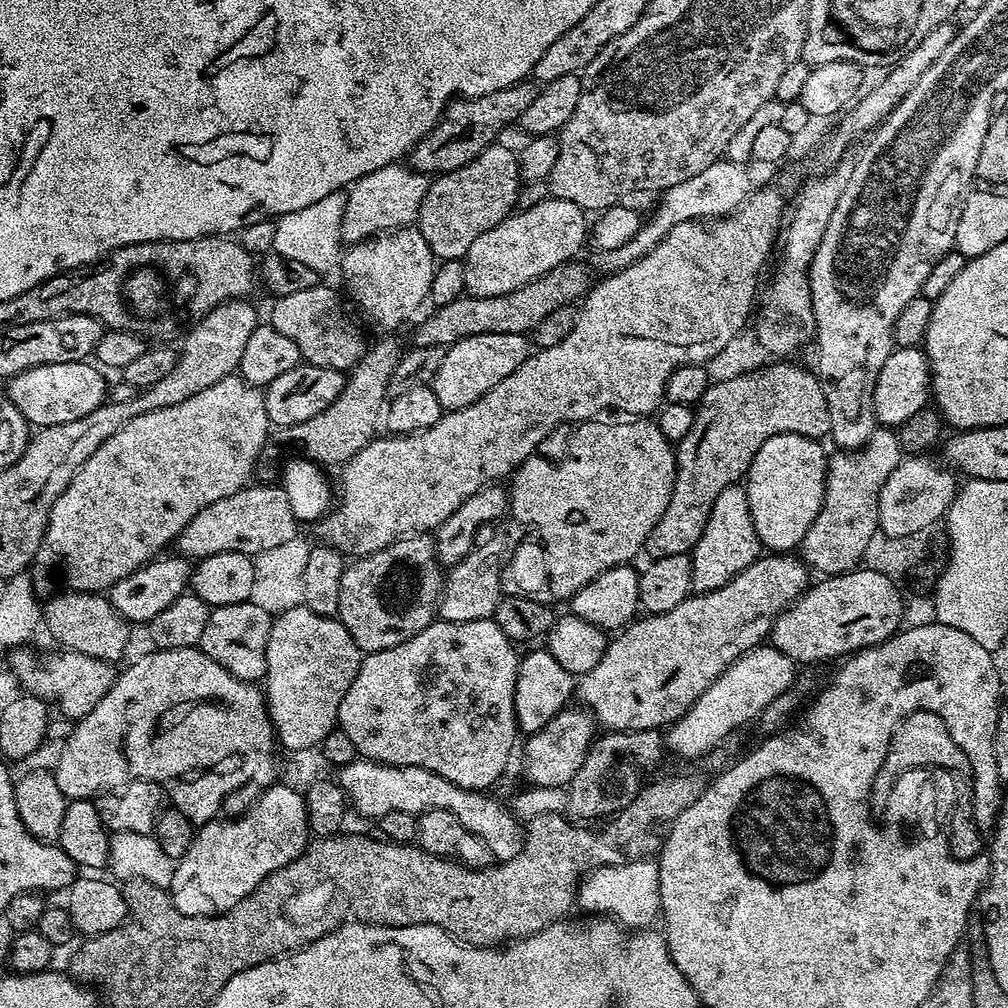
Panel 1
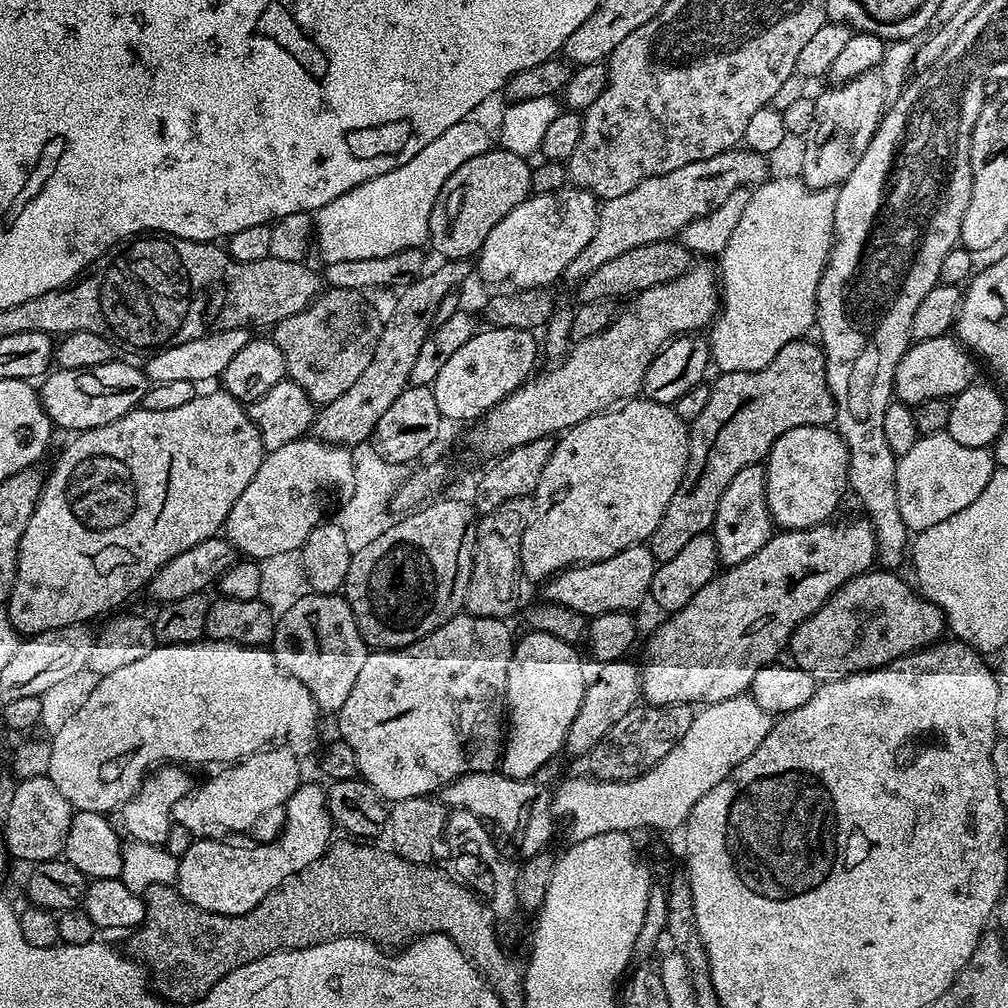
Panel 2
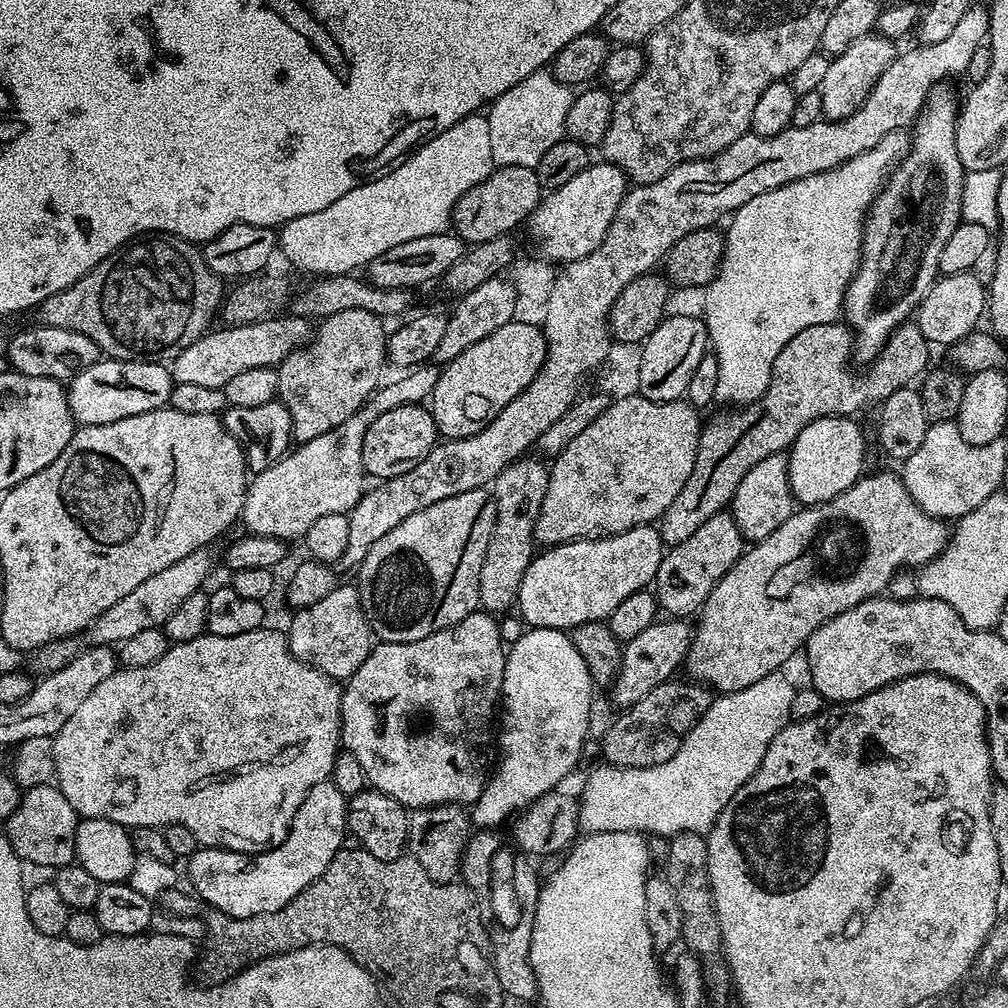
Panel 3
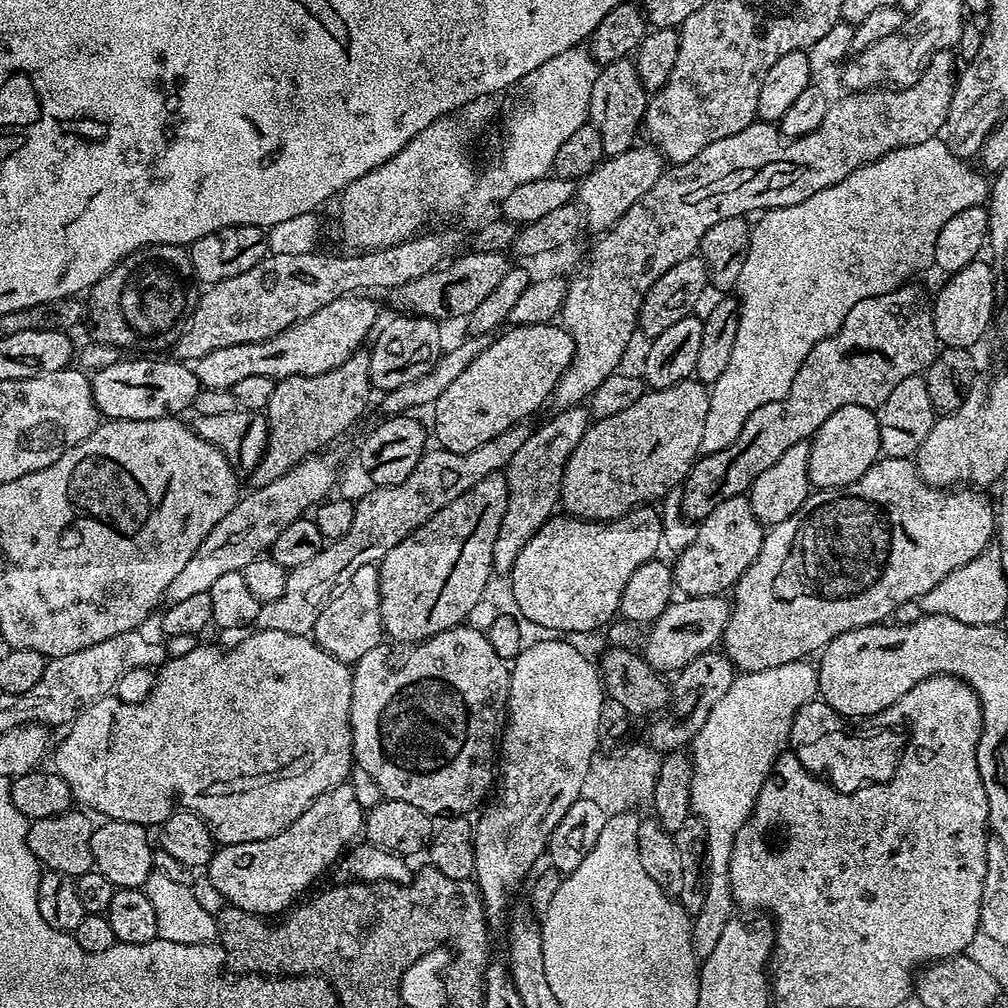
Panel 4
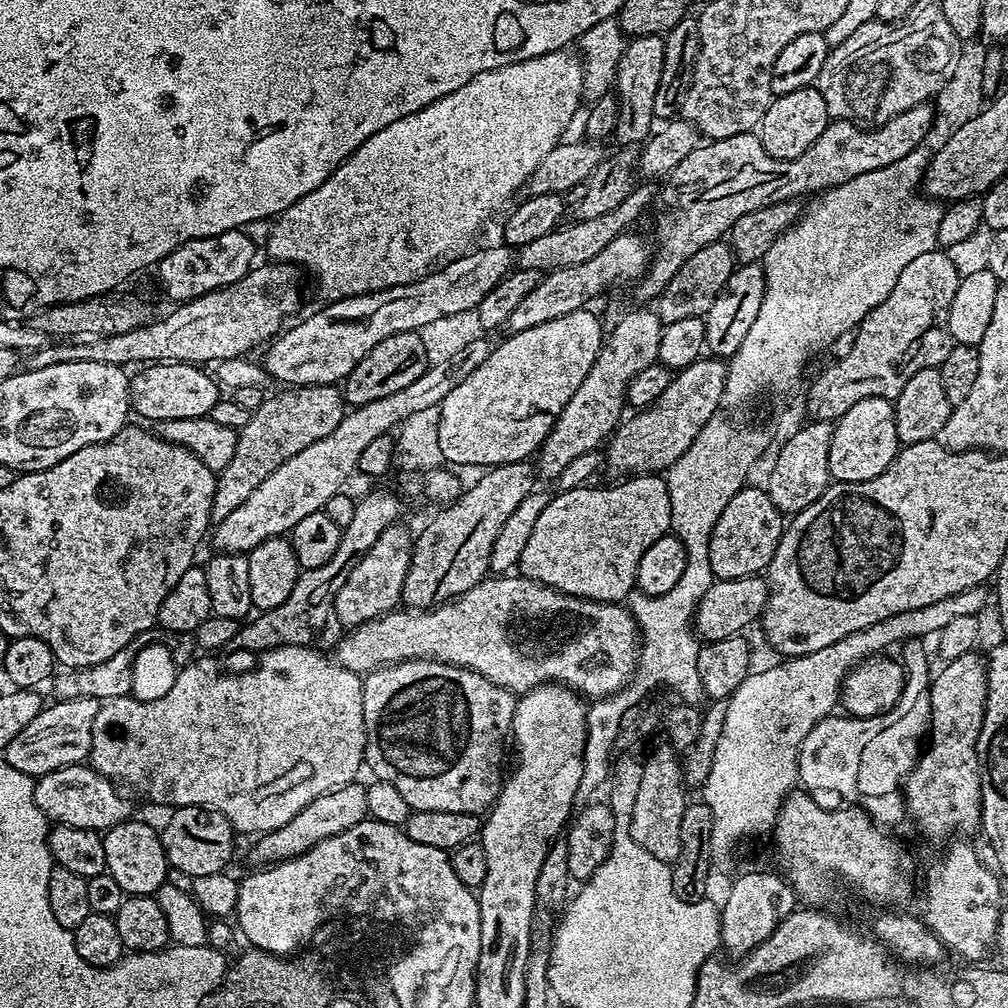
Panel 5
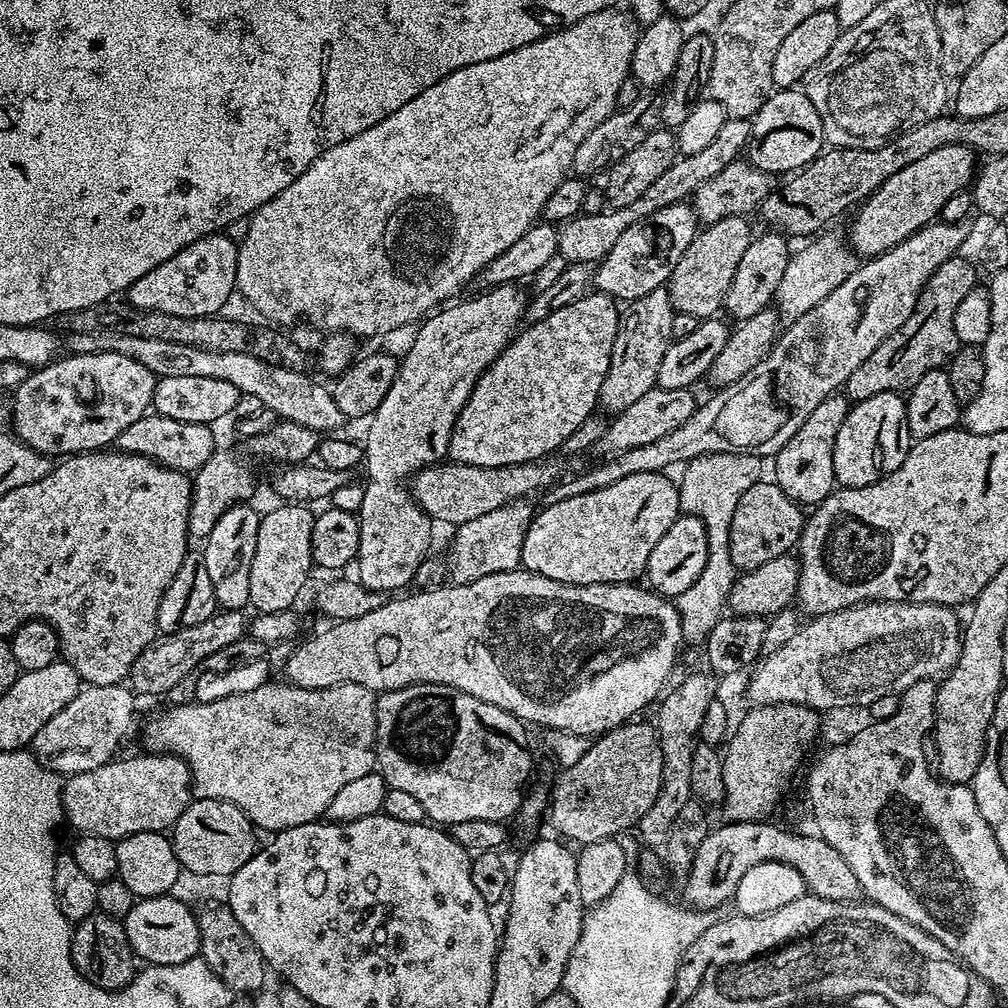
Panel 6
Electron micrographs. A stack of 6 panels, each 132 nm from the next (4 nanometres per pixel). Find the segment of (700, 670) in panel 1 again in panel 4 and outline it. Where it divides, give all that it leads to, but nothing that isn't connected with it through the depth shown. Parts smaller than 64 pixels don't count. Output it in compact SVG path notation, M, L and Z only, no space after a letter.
M889 456L881 458L862 474L860 480L847 484L844 488L821 488L813 491L806 498L806 502L797 512L790 514L786 522L778 522L771 525L764 533L764 545L758 554L758 558L742 574L734 589L734 603L732 604L732 617L724 631L722 651L732 664L740 672L757 672L758 670L770 670L774 666L782 666L786 662L794 662L811 657L825 648L831 640L838 638L838 634L849 632L862 626L870 626L887 621L902 602L919 600L926 590L934 590L946 574L958 570L958 566L966 566L968 562L974 562L978 554L982 554L993 543L996 535L996 508L983 496L983 491L972 486L960 486L952 490L941 490L932 484L927 484L920 476L915 463L911 459L903 460Z

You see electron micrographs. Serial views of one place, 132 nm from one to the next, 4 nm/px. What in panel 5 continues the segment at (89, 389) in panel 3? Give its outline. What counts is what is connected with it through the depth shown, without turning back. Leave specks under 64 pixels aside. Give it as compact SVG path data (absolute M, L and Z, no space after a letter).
M153 362L141 367L137 376L131 377L128 385L130 397L130 408L133 413L145 416L149 422L157 420L169 420L170 418L198 418L209 415L209 412L216 403L222 399L222 389L211 375L208 376L203 367L194 364L170 364L167 362Z

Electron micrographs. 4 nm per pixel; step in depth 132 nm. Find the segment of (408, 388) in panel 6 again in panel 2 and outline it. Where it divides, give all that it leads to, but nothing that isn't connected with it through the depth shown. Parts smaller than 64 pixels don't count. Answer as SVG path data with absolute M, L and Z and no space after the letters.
M309 591L308 595L302 597L277 619L276 632L272 636L270 650L276 655L278 666L282 666L284 672L298 678L298 682L306 686L317 709L321 713L332 712L331 714L339 713L342 702L346 702L350 689L354 686L354 681L358 678L358 673L361 672L370 651L358 630L356 619L352 617L348 601L343 595L314 591Z

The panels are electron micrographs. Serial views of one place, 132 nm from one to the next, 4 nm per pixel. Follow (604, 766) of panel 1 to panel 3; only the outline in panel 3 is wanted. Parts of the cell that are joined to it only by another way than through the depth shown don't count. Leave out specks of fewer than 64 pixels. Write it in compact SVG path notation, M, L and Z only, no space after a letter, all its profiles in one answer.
M699 682L676 683L659 684L635 706L619 713L620 717L605 730L604 741L600 744L607 763L619 768L645 768L670 762L670 758L678 754L678 746L682 746L685 734L708 708L710 692Z

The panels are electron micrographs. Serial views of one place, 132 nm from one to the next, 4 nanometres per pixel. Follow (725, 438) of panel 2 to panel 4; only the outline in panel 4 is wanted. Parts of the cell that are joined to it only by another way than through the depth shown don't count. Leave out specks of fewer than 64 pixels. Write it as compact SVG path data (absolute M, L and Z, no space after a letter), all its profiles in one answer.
M901 286L893 292L878 294L874 298L862 298L862 302L858 302L858 306L854 306L854 310L846 314L840 329L830 338L818 342L818 346L814 346L814 350L806 354L806 362L802 362L786 398L778 402L766 402L766 406L758 406L758 410L754 410L754 414L746 418L742 434L738 434L738 438L734 438L734 442L726 446L726 450L709 452L697 459L680 492L680 503L689 520L705 520L710 510L726 502L726 498L745 495L754 478L758 478L762 470L774 466L774 462L778 462L778 458L782 458L782 454L786 454L786 450L790 450L794 442L811 441L822 422L826 422L826 418L830 418L834 410L851 404L878 410L884 405L886 398L890 398L894 386L898 386L902 378L919 376L928 371L941 343L934 330L929 297L924 297L920 288L908 287L912 286Z

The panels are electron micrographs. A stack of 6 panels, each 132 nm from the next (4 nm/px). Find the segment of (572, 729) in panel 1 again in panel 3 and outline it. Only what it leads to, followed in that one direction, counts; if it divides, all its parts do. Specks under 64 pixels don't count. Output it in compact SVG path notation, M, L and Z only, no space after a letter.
M660 618L655 624L646 626L638 638L627 641L622 648L622 663L619 672L610 685L612 700L617 704L617 709L632 708L650 690L659 684L667 684L673 679L676 667L683 665L688 659L688 651L692 649L694 628L684 618Z

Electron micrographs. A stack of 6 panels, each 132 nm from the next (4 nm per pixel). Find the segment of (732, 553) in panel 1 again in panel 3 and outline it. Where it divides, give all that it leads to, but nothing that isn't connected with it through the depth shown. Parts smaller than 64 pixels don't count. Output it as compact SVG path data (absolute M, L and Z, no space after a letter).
M787 451L770 454L770 458L762 458L757 462L742 482L738 482L738 490L734 490L730 511L738 530L745 541L759 542L770 538L786 518L790 518L797 507L796 500L790 490L790 474L788 473Z

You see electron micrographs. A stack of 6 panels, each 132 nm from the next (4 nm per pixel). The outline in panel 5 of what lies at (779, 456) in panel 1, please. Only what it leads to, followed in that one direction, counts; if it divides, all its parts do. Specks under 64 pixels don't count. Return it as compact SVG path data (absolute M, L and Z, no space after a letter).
M875 396L854 402L854 406L850 406L850 410L835 421L830 438L829 477L842 484L857 484L878 478L878 474L890 466L901 447L898 430L894 426L893 401Z

